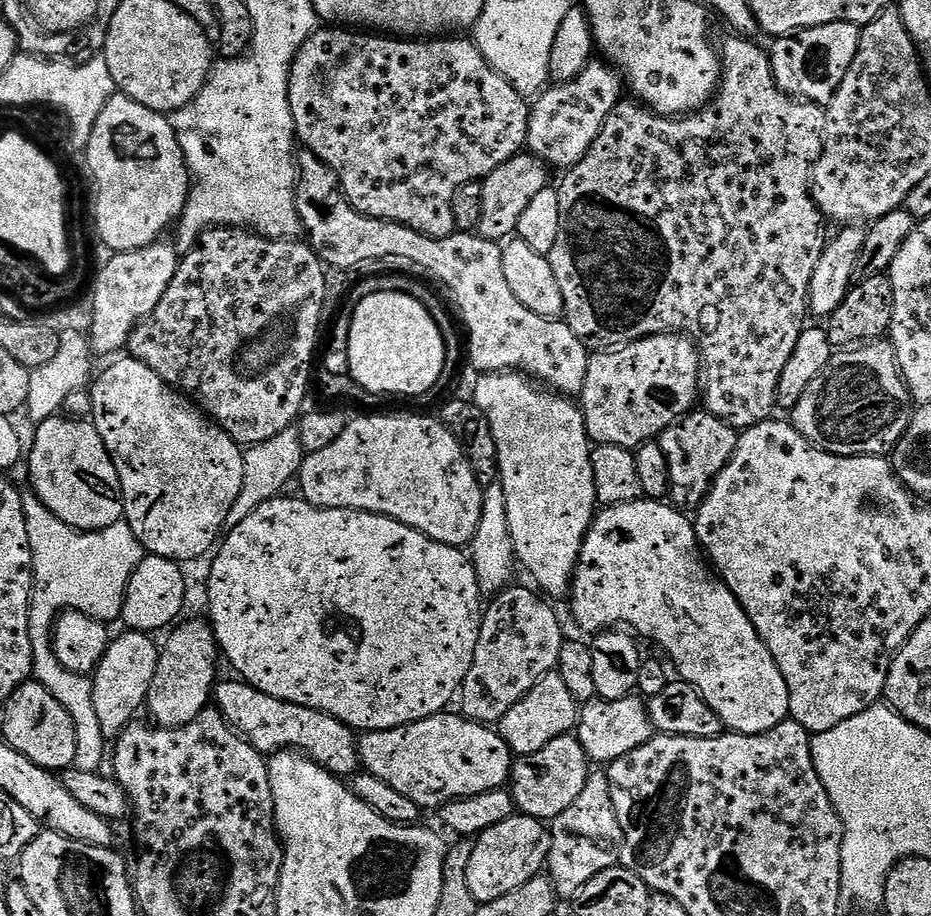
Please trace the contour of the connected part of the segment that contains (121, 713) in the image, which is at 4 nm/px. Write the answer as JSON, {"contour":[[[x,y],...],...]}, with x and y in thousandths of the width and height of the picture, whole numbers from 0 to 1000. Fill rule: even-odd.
{"contour":[[[133,688],[129,695],[117,698],[113,716],[98,739],[101,758],[101,776],[110,788],[112,802],[124,806],[139,789],[147,785],[146,776],[156,772],[159,747],[165,740],[168,725],[172,722],[172,707],[157,690]]]}

